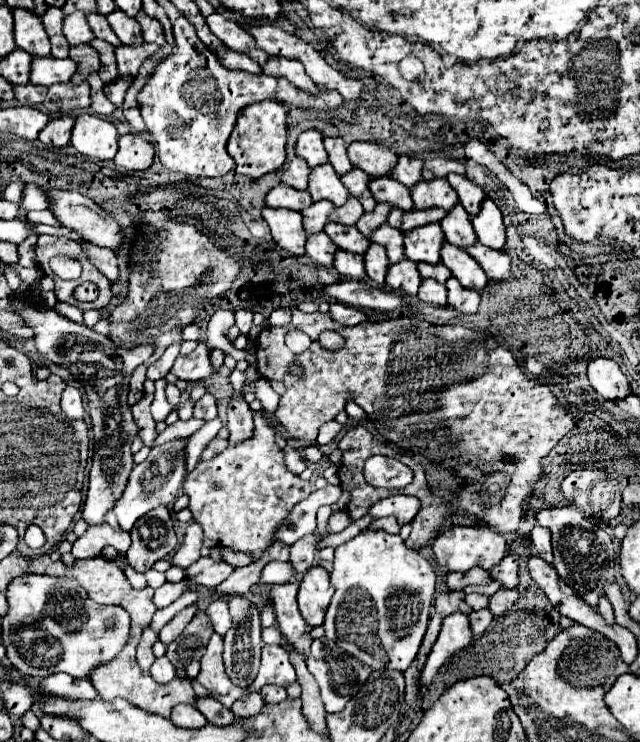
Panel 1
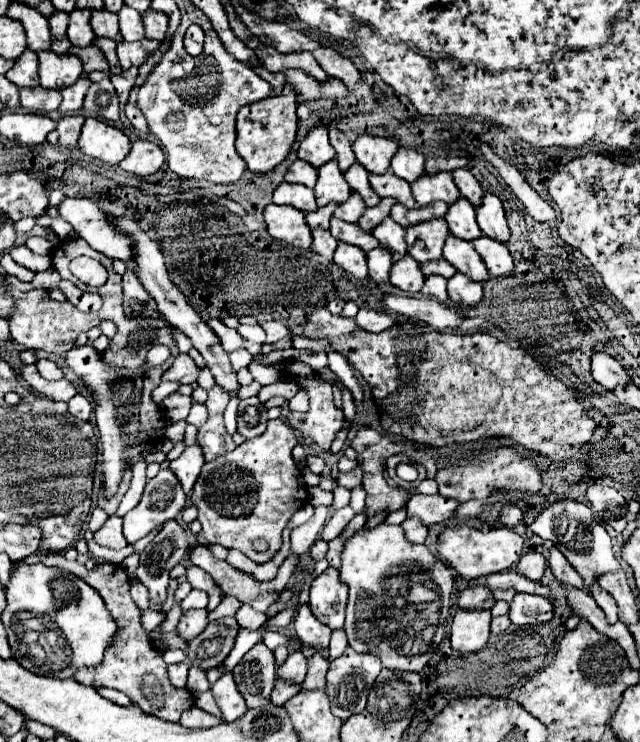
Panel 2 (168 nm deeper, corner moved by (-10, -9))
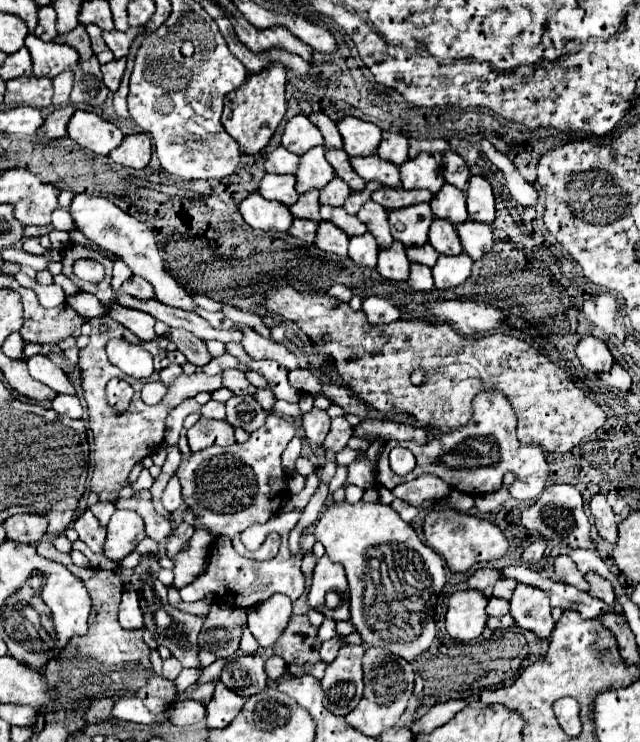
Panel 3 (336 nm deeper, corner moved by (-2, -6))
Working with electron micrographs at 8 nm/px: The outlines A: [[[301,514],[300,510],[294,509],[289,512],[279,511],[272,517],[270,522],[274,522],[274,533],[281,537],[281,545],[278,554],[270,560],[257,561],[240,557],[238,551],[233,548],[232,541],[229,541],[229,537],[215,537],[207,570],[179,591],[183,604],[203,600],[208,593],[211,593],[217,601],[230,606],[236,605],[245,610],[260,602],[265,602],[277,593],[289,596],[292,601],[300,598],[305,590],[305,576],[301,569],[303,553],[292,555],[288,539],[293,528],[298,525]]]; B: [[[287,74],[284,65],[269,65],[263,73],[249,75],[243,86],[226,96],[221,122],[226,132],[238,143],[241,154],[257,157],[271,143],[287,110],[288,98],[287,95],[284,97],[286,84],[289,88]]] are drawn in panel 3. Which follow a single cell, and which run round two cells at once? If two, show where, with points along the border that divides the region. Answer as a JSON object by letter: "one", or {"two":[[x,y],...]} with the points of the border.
{"A":"one","B":"one"}

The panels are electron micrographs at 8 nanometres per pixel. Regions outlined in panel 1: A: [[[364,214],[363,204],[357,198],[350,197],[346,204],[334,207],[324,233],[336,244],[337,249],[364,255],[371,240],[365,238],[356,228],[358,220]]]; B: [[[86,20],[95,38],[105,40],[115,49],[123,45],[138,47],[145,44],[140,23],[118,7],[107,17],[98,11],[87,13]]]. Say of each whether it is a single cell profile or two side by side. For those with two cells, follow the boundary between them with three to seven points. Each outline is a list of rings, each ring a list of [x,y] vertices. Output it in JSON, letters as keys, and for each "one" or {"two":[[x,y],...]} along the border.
{"A":{"two":[[329,221],[336,221],[355,227]]},"B":{"two":[[107,17],[111,29],[122,45]]}}

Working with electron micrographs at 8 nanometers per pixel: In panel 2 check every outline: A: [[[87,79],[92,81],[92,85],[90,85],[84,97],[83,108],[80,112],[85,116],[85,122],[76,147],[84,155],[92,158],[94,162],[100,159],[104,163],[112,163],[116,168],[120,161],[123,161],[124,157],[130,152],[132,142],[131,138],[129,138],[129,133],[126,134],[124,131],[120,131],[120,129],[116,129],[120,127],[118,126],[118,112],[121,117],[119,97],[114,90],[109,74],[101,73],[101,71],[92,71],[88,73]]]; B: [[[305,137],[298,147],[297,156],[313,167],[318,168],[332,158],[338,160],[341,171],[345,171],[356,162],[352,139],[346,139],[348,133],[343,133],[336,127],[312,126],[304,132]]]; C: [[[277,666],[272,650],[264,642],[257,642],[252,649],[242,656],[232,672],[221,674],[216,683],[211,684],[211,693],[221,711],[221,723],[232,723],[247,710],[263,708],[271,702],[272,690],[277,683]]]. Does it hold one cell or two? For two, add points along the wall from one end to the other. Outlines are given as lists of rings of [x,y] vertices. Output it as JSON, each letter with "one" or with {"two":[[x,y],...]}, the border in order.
{"A":{"two":[[85,118],[87,116],[94,116],[117,125]]},"B":{"two":[[327,129],[328,140],[334,150],[335,157]]},"C":{"two":[[231,672],[237,691],[247,707]]}}

